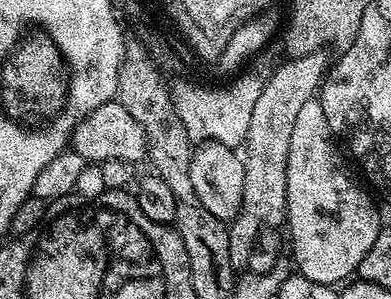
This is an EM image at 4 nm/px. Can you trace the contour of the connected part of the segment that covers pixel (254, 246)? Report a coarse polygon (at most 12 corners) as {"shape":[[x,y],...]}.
{"shape":[[323,53],[286,60],[244,131],[244,195],[229,225],[235,267],[269,271],[285,223],[296,120]]}

